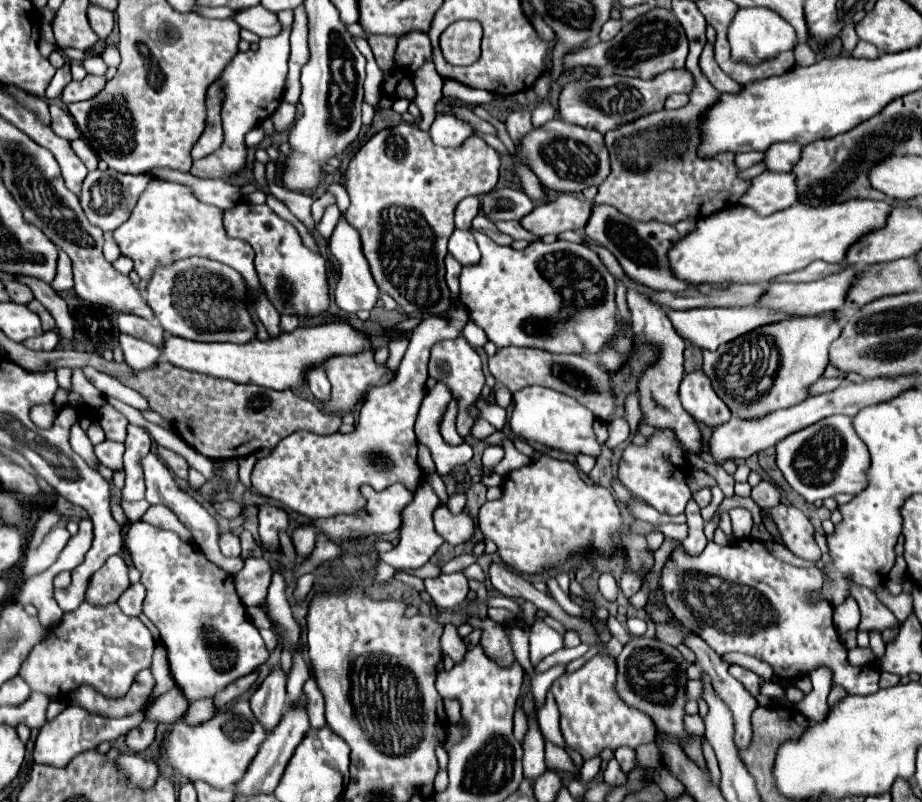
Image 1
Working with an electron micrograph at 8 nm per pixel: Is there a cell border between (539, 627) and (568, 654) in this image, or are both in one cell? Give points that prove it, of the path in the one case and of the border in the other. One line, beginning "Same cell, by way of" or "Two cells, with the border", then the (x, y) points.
Two cells, with the border (535, 669), (544, 658), (547, 658), (549, 655), (554, 654), (555, 652), (561, 650), (564, 647)

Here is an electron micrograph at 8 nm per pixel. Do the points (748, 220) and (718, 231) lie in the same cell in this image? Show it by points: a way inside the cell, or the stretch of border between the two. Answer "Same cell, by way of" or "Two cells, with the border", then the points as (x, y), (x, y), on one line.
Same cell, by way of (732, 220)

